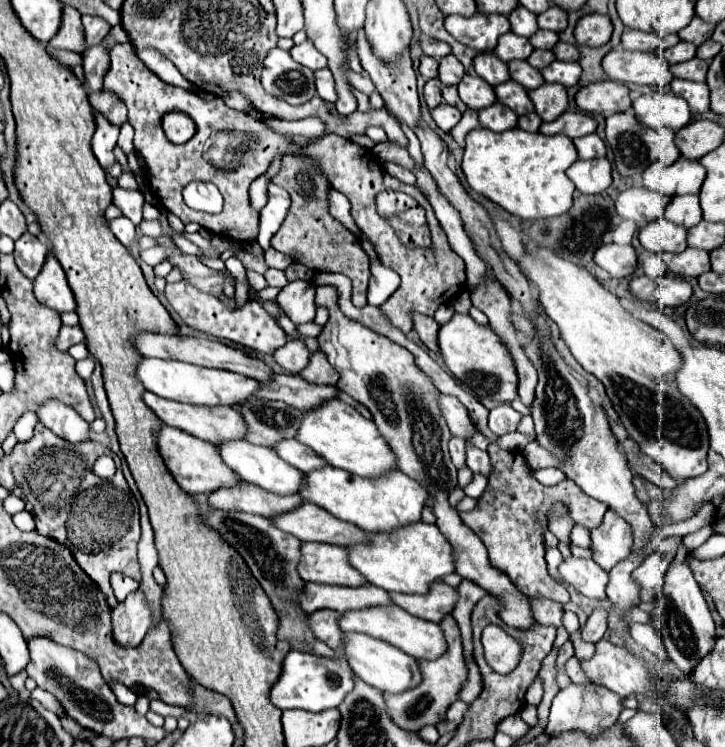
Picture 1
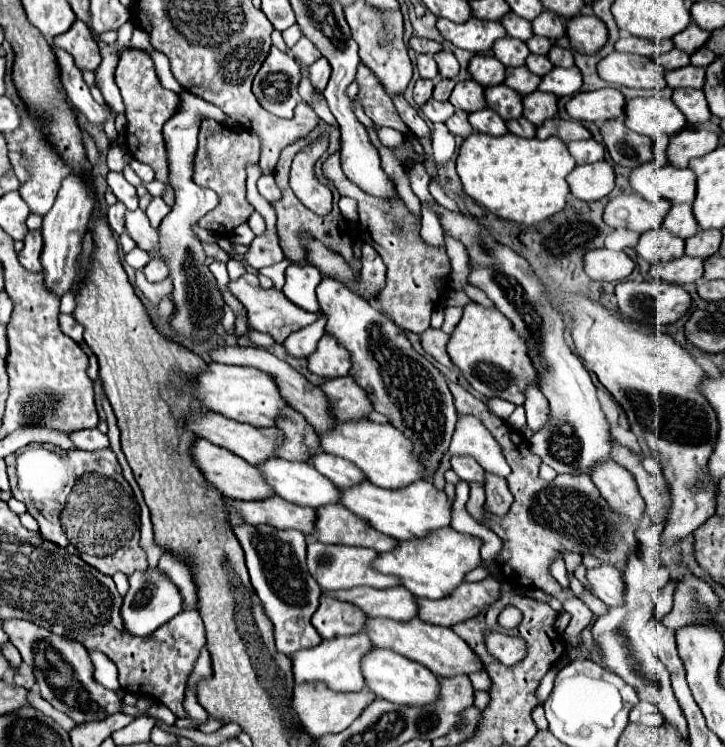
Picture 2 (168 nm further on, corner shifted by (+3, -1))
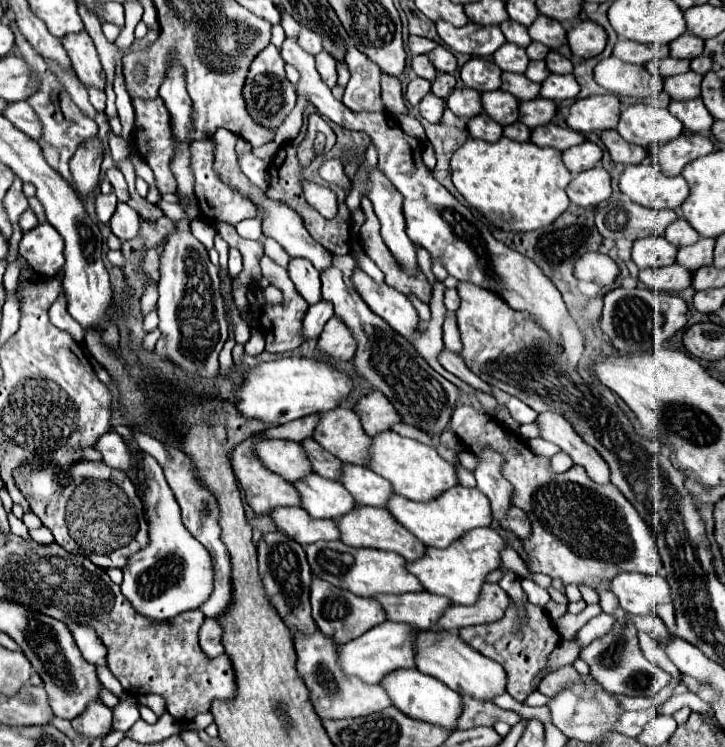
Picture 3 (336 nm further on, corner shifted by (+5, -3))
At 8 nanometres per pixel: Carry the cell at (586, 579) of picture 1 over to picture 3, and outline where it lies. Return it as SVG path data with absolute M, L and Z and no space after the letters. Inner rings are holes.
M622 573L612 579L612 593L618 597L620 607L626 613L648 615L654 613L658 605L672 603L670 585L660 575L642 573Z

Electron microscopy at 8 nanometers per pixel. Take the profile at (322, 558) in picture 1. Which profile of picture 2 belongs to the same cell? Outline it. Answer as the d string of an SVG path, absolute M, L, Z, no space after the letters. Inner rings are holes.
M318 541L308 543L308 571L316 577L316 583L322 589L352 589L352 587L394 587L396 577L384 577L376 573L370 563L378 553L364 547L344 547L344 545L324 545Z

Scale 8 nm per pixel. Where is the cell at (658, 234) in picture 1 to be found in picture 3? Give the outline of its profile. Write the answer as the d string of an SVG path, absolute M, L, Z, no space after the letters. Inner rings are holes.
M644 237L634 241L632 247L632 261L640 267L668 267L676 261L676 251L672 243L668 243L664 237Z

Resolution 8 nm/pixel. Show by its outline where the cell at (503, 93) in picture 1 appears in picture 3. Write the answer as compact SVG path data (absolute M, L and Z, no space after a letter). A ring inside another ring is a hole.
M486 91L482 93L482 107L486 115L490 115L496 123L512 125L518 121L518 99L506 91Z

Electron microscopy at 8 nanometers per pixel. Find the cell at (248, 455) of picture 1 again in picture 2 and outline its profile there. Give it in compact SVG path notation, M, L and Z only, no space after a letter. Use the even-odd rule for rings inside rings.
M272 457L256 467L262 471L264 481L274 489L274 493L290 503L316 509L340 499L338 487L324 475L316 473L310 465Z

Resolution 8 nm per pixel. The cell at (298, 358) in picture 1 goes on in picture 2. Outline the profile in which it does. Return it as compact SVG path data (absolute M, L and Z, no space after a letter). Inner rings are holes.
M318 315L318 321L314 325L308 325L296 333L292 333L286 341L284 341L284 347L286 347L286 353L290 357L310 357L314 351L316 351L316 345L318 341L322 339L324 335L324 317Z

